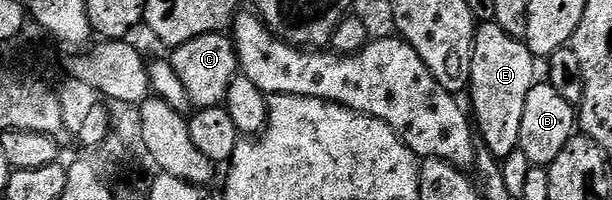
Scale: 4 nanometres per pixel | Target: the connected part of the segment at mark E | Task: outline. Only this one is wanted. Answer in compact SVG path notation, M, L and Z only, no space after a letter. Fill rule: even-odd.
M484 21L477 26L472 37L472 53L468 60L470 92L472 91L472 111L474 127L483 146L495 159L503 161L510 153L517 151L520 145L520 126L522 109L526 107L526 93L530 93L534 76L532 76L534 57L528 52L527 43L510 37L495 21Z

